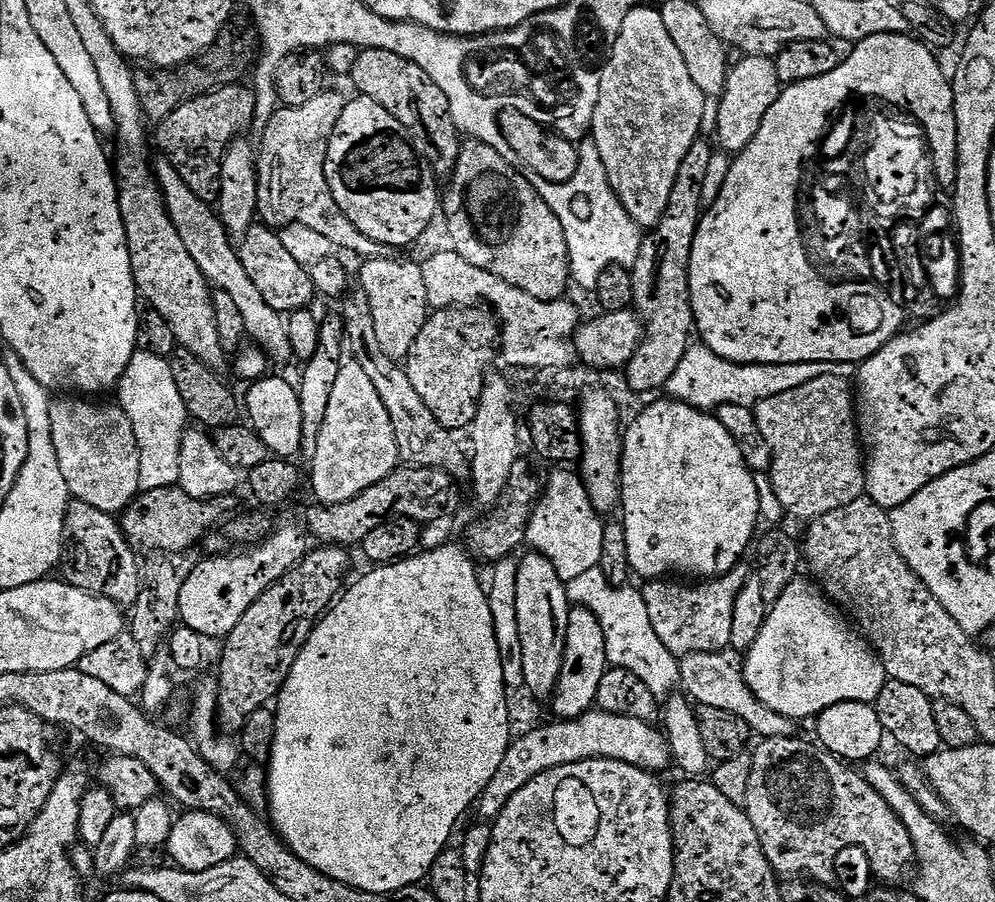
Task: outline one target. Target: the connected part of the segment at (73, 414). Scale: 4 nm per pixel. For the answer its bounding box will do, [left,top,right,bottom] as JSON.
[50,394,140,514]

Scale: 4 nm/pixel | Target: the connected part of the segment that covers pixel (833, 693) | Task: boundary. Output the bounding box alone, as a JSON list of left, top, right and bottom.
[742,579,886,722]

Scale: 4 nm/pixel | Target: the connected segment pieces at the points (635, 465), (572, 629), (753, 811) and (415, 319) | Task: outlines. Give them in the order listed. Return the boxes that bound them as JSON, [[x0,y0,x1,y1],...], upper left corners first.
[[620,398,761,581],[550,606,609,720],[742,736,916,885],[359,254,430,362]]

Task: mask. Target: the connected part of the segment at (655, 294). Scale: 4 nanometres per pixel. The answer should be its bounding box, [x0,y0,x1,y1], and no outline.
[626,139,714,392]

